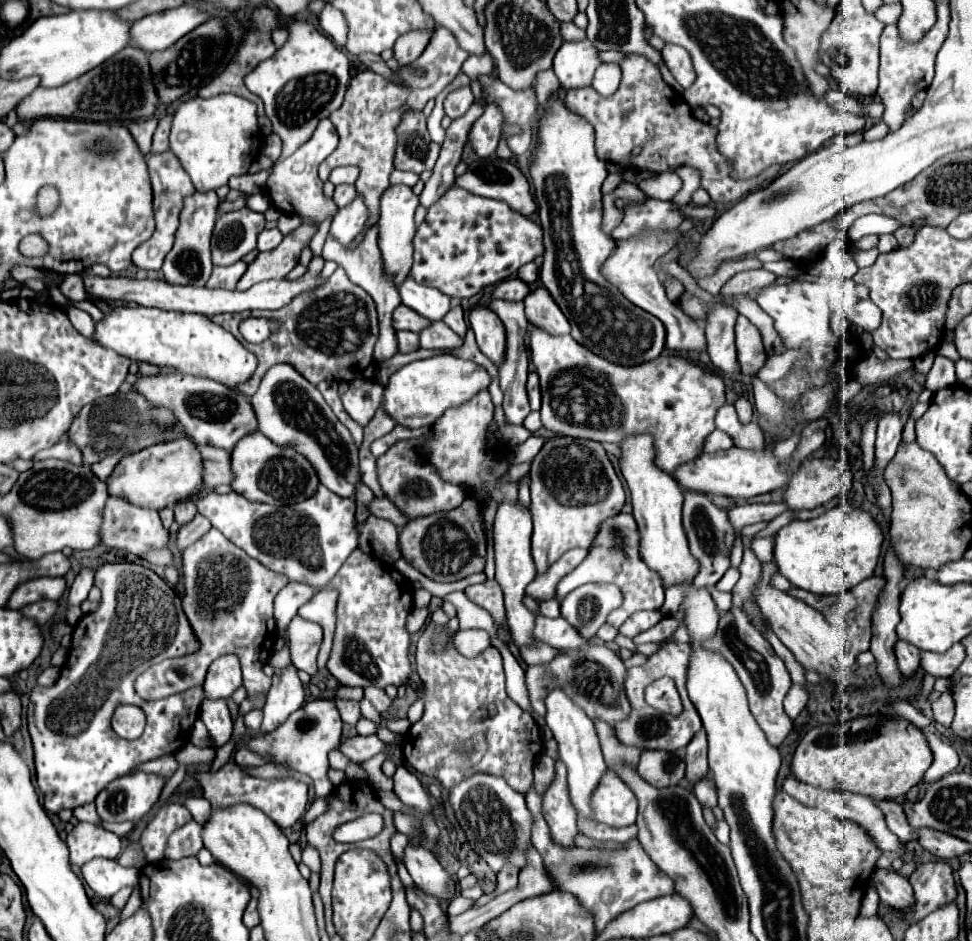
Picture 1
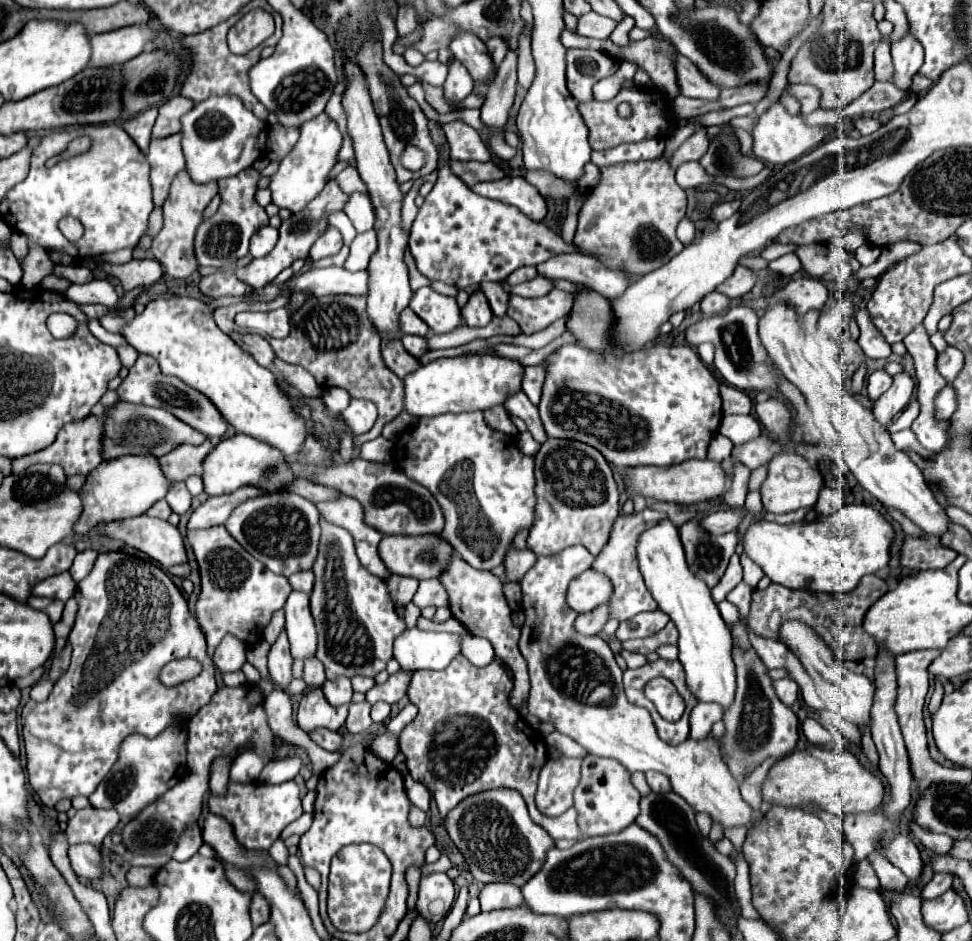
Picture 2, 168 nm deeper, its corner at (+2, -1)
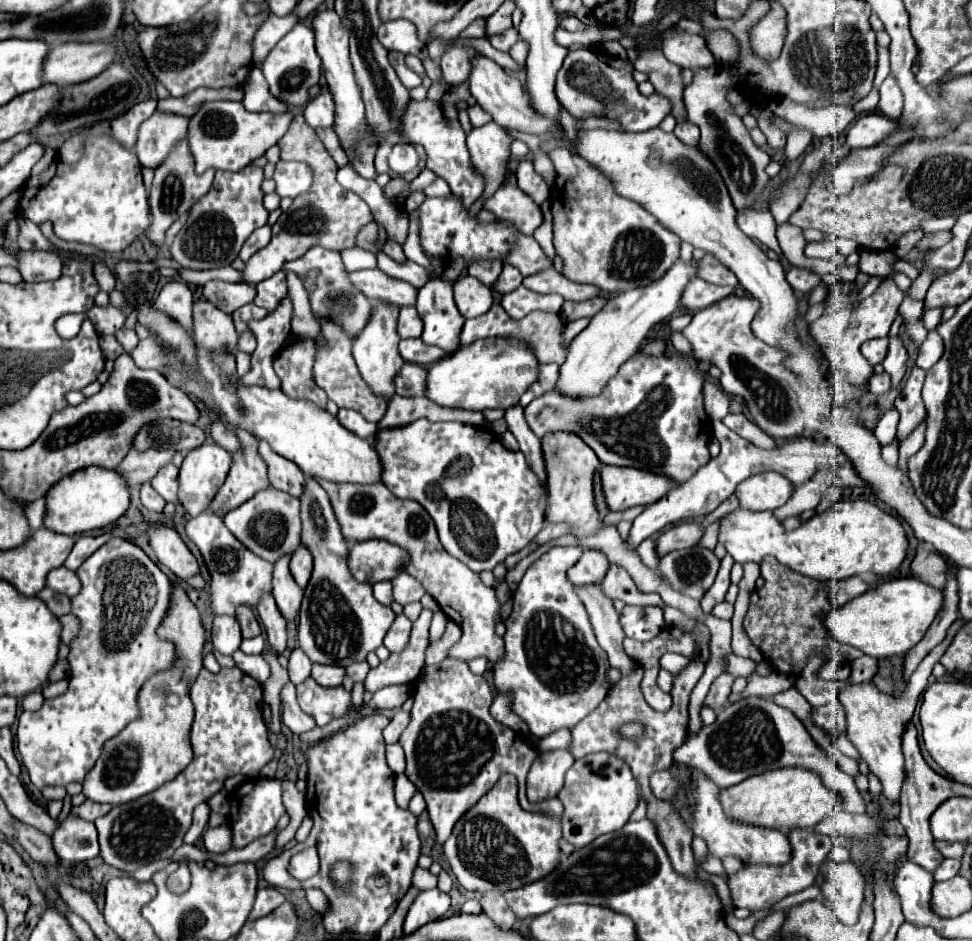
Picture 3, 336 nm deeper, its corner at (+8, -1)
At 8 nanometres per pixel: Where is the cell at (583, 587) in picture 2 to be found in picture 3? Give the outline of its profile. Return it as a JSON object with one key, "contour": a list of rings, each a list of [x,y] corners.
{"contour":[[[583,550],[583,558],[567,572],[567,578],[573,586],[593,586],[599,584],[609,570],[607,558],[603,554],[595,554],[595,550]]]}

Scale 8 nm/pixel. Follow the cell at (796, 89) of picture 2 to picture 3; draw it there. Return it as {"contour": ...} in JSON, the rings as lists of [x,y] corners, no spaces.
{"contour":[[[601,50],[569,52],[557,74],[555,92],[561,106],[577,120],[583,120],[587,114],[607,114],[607,118],[619,118],[623,128],[629,132],[647,132],[657,128],[659,122],[671,114],[671,102],[665,96],[657,92],[653,96],[643,96],[637,90],[629,60],[615,58]]]}

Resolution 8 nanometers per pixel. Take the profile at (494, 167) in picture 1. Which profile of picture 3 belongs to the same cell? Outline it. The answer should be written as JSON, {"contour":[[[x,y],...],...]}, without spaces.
{"contour":[[[501,184],[495,190],[495,194],[491,194],[483,202],[483,208],[493,212],[495,218],[515,222],[521,234],[527,234],[527,236],[531,236],[535,228],[539,228],[539,224],[543,222],[541,208],[533,202],[533,198],[525,194],[521,188],[511,184]]]}

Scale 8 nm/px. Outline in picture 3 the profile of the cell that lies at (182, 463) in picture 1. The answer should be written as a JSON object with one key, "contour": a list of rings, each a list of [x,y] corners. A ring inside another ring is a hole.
{"contour":[[[89,466],[77,470],[57,482],[47,492],[47,514],[45,514],[45,528],[53,528],[55,532],[77,536],[89,530],[99,530],[109,524],[115,524],[131,504],[131,494],[127,486],[127,478],[117,470],[107,470],[101,466]],[[53,510],[53,512],[51,512]]]}

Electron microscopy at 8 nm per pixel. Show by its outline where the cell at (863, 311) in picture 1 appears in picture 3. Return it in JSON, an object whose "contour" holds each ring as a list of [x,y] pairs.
{"contour":[[[887,338],[867,340],[867,342],[863,342],[861,352],[863,352],[863,356],[869,360],[869,364],[875,366],[875,364],[883,362],[883,358],[885,358],[885,354],[887,354],[887,344],[889,344]]]}

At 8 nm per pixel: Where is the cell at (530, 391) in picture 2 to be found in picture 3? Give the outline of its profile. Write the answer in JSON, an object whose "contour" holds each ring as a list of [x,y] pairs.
{"contour":[[[539,364],[539,376],[537,380],[529,386],[529,390],[521,396],[519,404],[527,406],[531,400],[543,396],[547,390],[555,388],[557,384],[557,376],[559,376],[559,364]]]}

